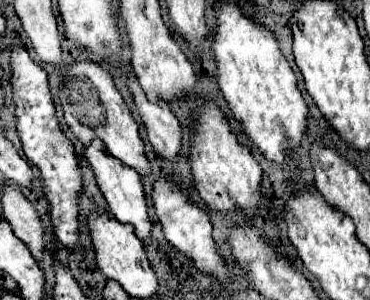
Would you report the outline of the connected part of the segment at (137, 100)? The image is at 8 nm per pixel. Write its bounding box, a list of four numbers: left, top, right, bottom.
[128,71,182,161]

